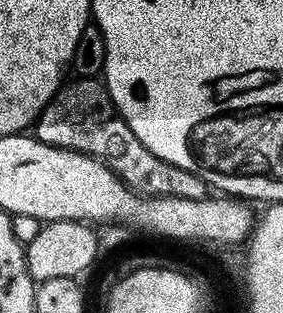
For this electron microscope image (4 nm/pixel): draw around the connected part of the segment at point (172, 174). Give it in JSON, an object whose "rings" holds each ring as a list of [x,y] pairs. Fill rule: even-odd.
{"rings":[[[76,77],[75,82],[64,81],[51,97],[49,104],[33,123],[34,137],[62,150],[79,150],[107,163],[132,190],[144,196],[201,200],[208,197],[209,187],[193,172],[185,172],[149,152],[141,140],[119,115],[110,92],[98,77]]]}

